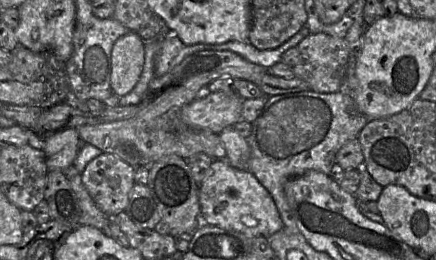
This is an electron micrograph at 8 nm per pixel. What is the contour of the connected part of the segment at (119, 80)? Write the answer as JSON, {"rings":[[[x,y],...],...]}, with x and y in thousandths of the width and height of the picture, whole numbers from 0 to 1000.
{"rings":[[[310,123],[271,146],[255,196],[255,338],[259,362],[284,369],[314,323],[333,227],[330,154]]]}

